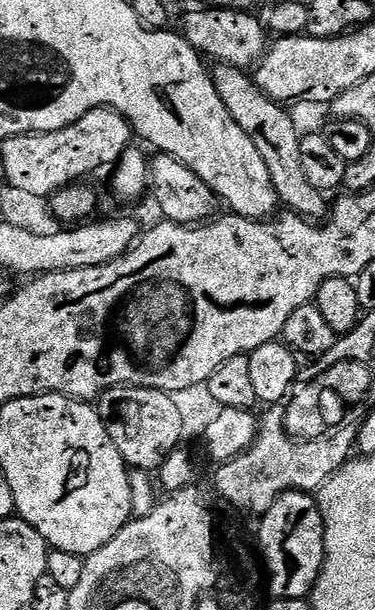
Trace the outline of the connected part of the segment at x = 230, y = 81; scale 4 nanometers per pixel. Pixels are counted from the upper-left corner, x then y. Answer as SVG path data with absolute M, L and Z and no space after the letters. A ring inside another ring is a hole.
M232 67L218 68L213 82L219 91L219 99L223 99L223 107L231 111L231 119L247 131L247 139L255 143L259 155L263 155L263 163L267 163L267 171L271 174L271 183L277 192L277 200L290 213L317 223L330 212L331 205L322 190L311 187L307 174L303 171L303 162L299 156L302 134L297 133L297 125L289 118L289 113L280 101L273 101L261 88L252 76L242 70ZM249 76L249 77L245 77Z

